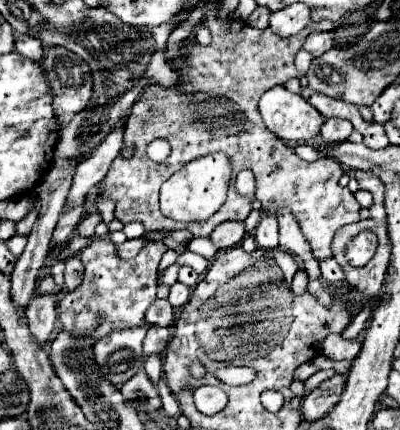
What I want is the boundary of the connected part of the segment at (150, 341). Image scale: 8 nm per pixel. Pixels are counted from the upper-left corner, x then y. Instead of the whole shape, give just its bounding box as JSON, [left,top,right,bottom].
[143,327,169,359]

